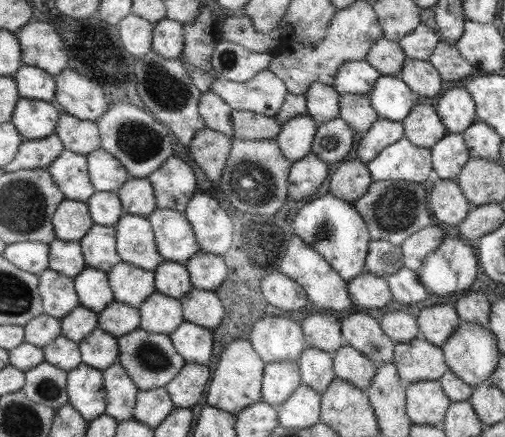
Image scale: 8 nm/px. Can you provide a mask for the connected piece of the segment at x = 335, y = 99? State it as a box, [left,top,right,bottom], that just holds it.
[306,81,341,124]

